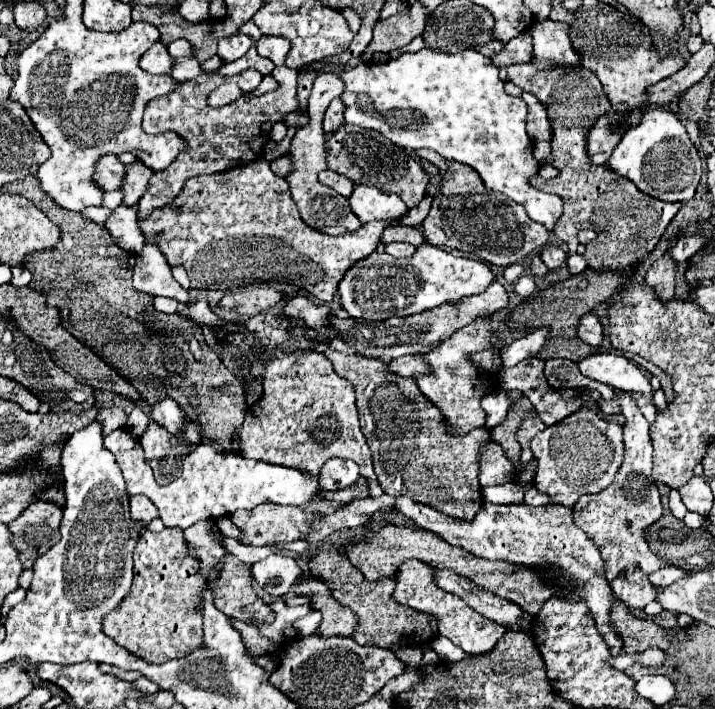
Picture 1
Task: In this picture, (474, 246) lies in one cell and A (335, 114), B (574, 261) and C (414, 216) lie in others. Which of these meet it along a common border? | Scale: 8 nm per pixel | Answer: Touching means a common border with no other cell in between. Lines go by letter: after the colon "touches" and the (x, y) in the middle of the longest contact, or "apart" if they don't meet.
A: apart
B: apart
C: touches (426, 216)

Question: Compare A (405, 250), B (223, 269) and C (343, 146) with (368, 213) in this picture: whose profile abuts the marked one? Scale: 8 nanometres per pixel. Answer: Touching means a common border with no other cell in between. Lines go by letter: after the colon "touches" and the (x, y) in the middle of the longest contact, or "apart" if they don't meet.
A: apart
B: touches (377, 221)
C: touches (385, 192)

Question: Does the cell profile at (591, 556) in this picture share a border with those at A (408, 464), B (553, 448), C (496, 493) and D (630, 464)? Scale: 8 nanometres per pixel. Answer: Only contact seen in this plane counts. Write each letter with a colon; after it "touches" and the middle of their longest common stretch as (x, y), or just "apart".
A: touches (439, 510)
B: touches (560, 505)
C: touches (504, 504)
D: touches (599, 553)

